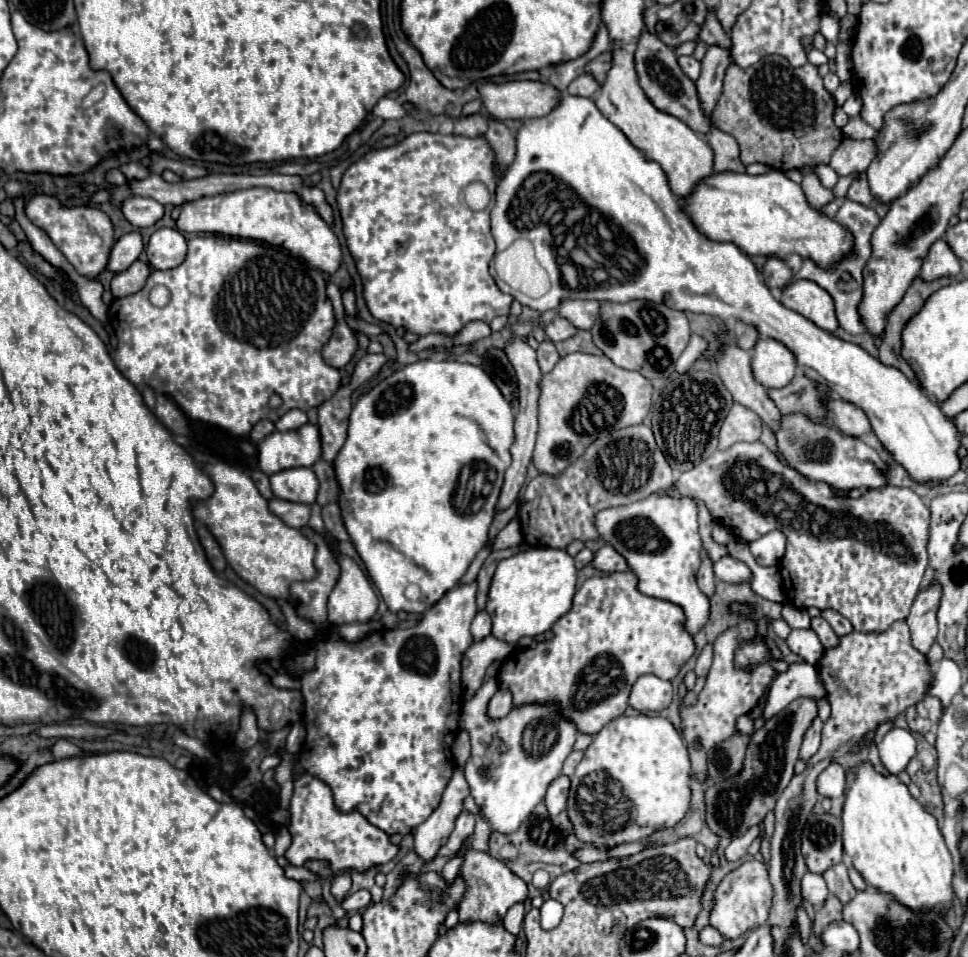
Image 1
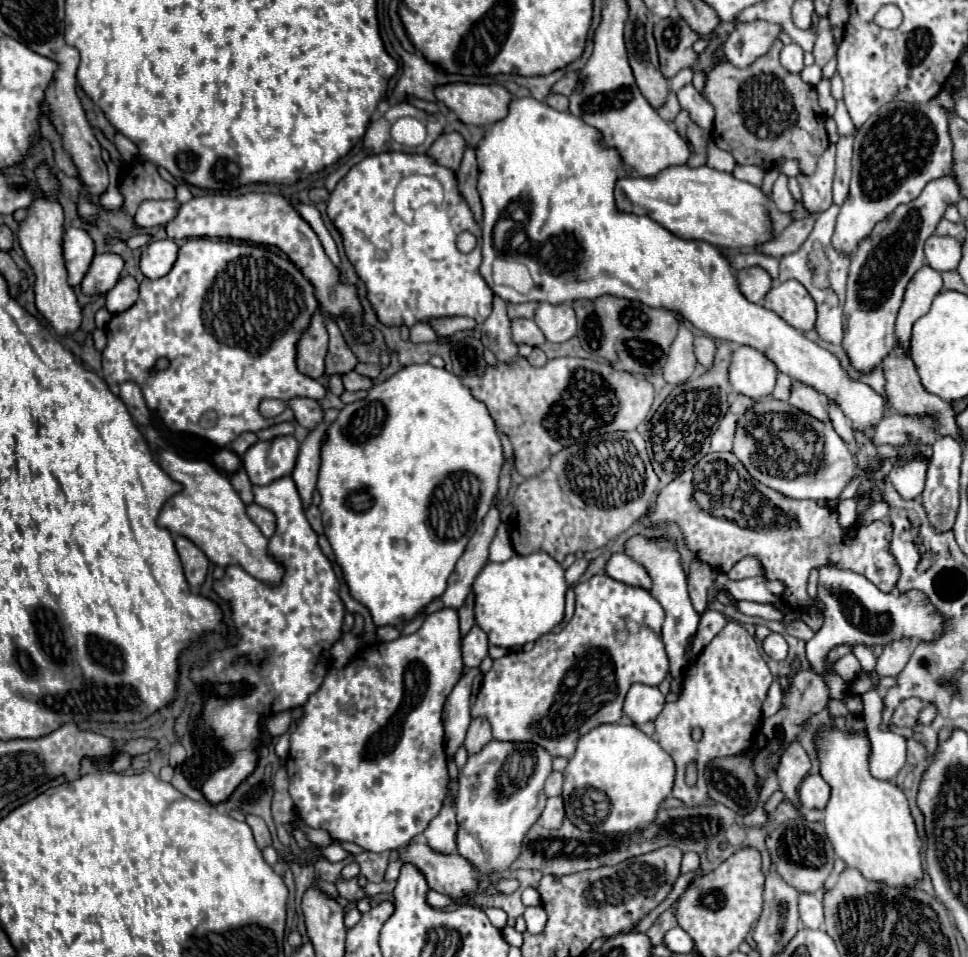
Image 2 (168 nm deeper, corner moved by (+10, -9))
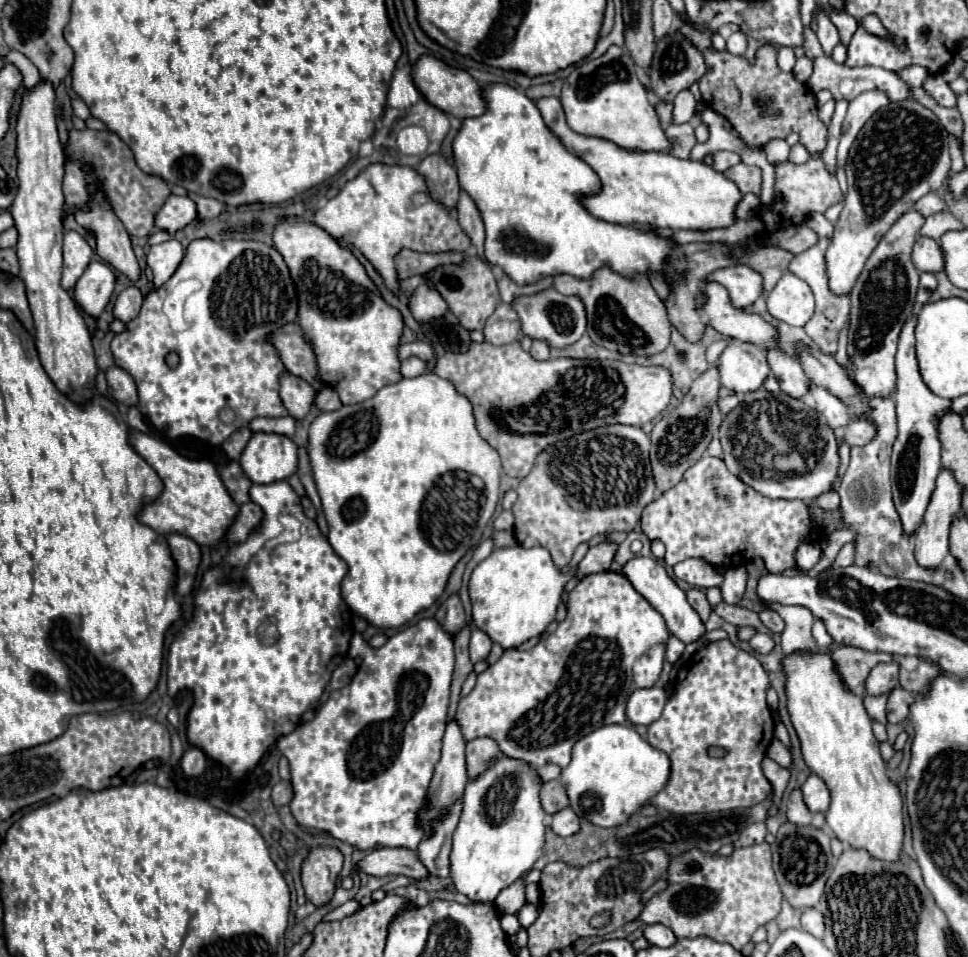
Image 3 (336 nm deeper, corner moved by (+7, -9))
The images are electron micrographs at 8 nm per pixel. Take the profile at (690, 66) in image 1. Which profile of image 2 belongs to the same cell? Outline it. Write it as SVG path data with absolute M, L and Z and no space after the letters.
M686 85L682 87L678 93L678 101L682 105L682 109L686 109L690 113L690 117L706 131L712 129L712 107L708 105L708 101L692 87Z

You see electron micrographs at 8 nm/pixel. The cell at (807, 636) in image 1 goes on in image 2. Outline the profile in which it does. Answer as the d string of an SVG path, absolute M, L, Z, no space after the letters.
M770 633L770 637L764 639L762 647L774 661L784 661L788 657L788 643L780 633Z

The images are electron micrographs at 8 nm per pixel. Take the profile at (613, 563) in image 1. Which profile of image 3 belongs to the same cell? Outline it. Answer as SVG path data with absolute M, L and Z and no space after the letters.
M635 557L635 559L631 559L623 567L621 573L651 603L651 607L663 615L663 619L665 619L667 629L669 629L671 635L675 635L677 639L681 639L687 645L699 641L705 635L705 625L703 625L699 613L689 605L689 601L685 599L685 591L681 591L677 587L677 583L667 575L667 571L665 571L665 567L661 563L657 563L655 559L649 559L649 557Z

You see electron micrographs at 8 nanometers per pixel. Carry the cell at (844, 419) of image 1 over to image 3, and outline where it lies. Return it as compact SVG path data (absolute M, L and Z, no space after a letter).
M771 347L767 349L767 363L771 373L777 377L783 393L797 399L809 391L809 381L797 359L793 359L791 355L787 355L777 347L775 349Z

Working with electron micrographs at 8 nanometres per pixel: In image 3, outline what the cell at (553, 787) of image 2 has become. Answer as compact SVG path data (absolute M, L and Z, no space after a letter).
M555 779L555 781L549 781L549 783L543 783L541 791L539 791L539 799L541 799L541 805L543 805L543 811L547 815L555 815L557 811L569 807L569 799L567 799L567 793L563 789L563 785Z

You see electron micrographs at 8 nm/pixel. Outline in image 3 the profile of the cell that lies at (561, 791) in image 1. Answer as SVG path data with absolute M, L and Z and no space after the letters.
M567 807L563 813L555 813L555 817L551 817L551 829L561 837L569 837L581 829L581 819L571 807Z

